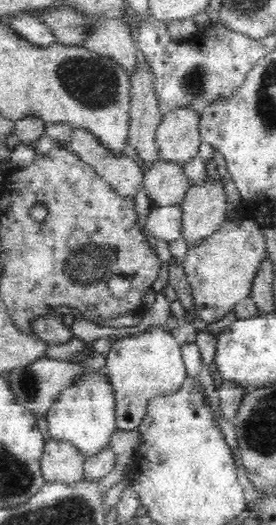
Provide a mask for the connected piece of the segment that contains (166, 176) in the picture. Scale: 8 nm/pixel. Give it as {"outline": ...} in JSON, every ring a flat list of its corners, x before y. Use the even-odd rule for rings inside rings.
{"outline":[[159,157,143,174,143,190,154,207,182,202,190,187,190,179,178,161]]}

